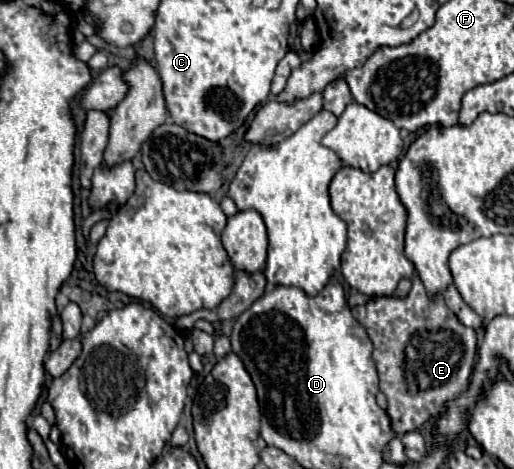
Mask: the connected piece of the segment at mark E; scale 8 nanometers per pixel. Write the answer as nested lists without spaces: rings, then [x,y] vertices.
[[[418,276],[412,278],[412,290],[404,298],[370,298],[366,304],[352,308],[352,316],[366,328],[372,340],[372,360],[380,378],[380,390],[388,398],[386,412],[390,416],[390,424],[396,436],[418,430],[426,420],[438,416],[444,410],[444,402],[458,398],[468,386],[476,358],[476,332],[460,324],[456,314],[446,306],[442,294],[430,298]]]

